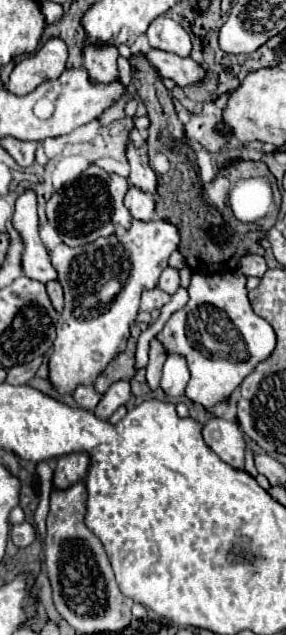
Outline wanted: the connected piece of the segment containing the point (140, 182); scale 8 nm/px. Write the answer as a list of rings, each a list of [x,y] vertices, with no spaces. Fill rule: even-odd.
[[[133,146],[127,150],[127,156],[129,156],[129,164],[131,164],[129,184],[133,184],[135,188],[139,188],[145,194],[157,196],[157,176],[151,170],[147,158],[137,154],[137,150]]]

